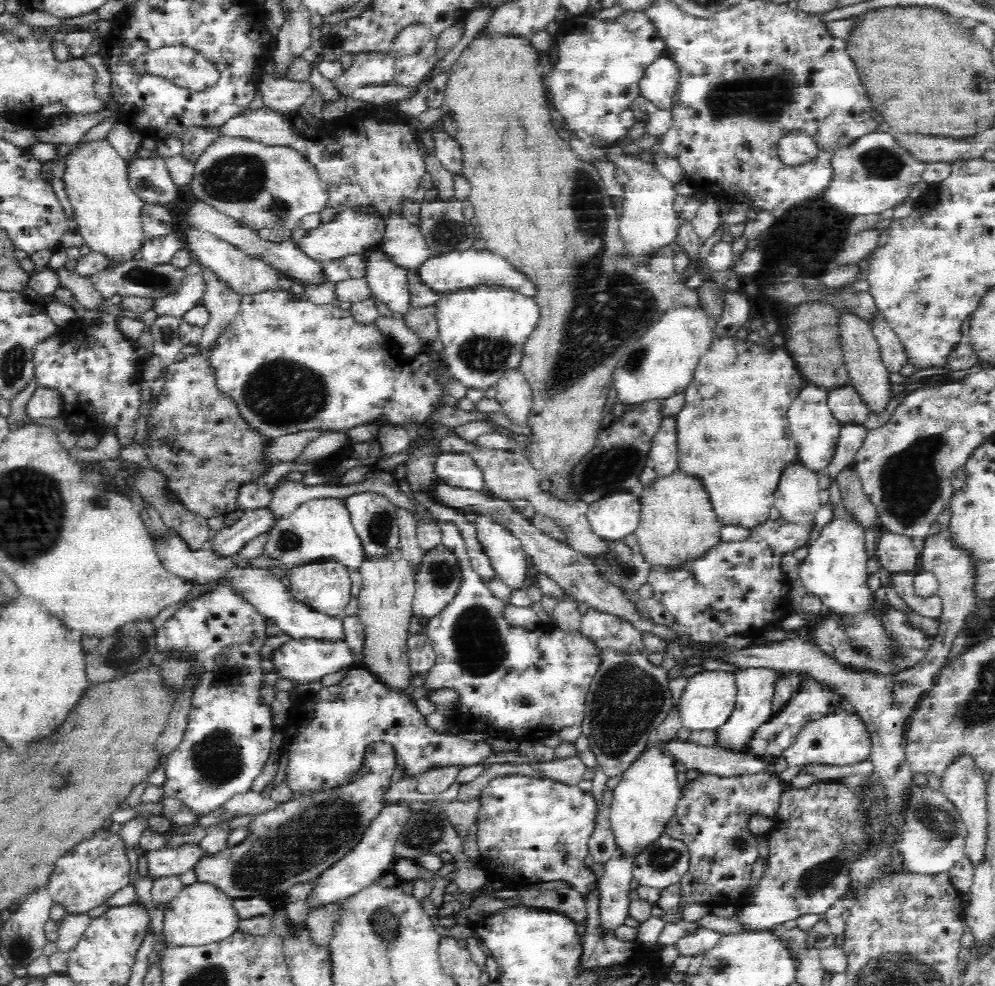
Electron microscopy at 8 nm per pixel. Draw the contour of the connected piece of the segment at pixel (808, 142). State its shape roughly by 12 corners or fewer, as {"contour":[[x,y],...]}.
{"contour":[[790,132],[778,140],[784,165],[800,167],[817,158],[808,134]]}

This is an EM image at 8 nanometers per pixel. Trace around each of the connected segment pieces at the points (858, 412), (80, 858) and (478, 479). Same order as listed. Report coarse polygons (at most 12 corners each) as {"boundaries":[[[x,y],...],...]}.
{"boundaries":[[[854,385],[829,391],[832,413],[842,424],[862,425],[870,405]],[[102,827],[54,862],[63,918],[128,885],[122,835]],[[436,452],[431,471],[453,487],[482,491],[482,472],[464,453]]]}

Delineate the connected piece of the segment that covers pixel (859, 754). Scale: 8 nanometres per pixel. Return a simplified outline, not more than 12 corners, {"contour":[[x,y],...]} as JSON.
{"contour":[[854,707],[806,721],[783,750],[784,785],[803,764],[854,764],[872,739]]}

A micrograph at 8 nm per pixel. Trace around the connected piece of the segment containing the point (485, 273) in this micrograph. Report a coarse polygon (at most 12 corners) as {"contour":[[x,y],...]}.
{"contour":[[488,250],[430,255],[418,278],[445,293],[504,283],[528,296],[538,284]]}

